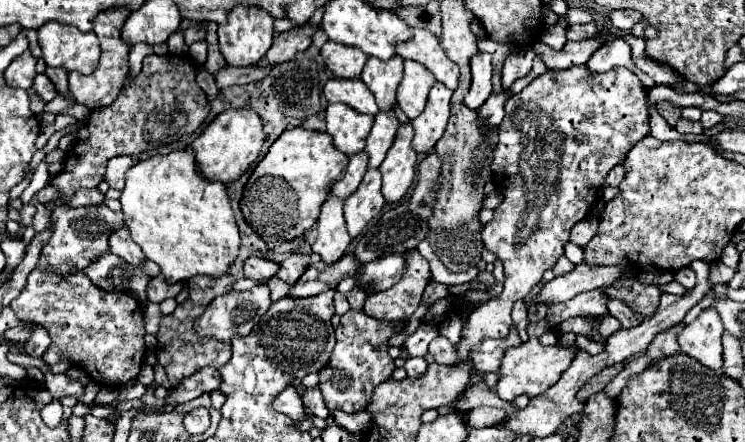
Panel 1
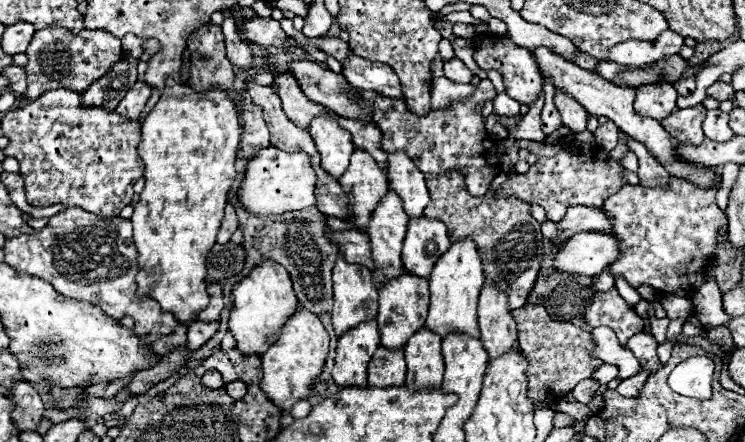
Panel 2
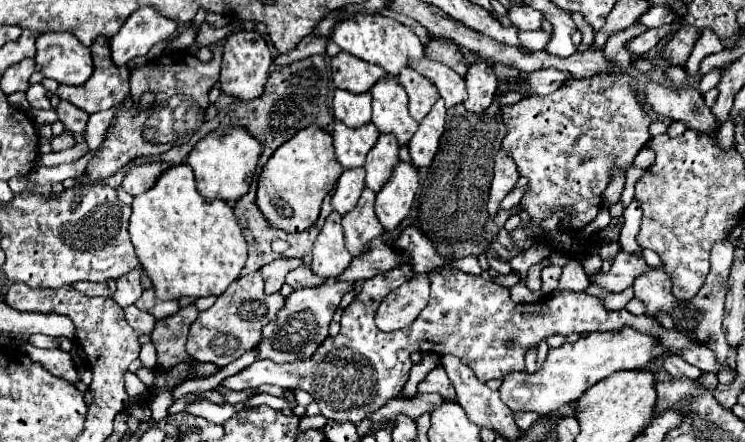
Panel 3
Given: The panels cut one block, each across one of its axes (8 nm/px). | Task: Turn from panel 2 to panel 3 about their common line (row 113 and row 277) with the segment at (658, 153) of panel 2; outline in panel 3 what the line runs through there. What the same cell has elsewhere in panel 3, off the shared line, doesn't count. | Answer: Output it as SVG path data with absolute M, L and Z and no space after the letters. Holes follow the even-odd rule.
M620 250L608 272L600 270L588 278L590 278L590 284L596 284L608 292L622 292L622 290L630 288L634 278L646 270L648 270L648 266L646 266L644 258L638 258L634 254L626 254Z

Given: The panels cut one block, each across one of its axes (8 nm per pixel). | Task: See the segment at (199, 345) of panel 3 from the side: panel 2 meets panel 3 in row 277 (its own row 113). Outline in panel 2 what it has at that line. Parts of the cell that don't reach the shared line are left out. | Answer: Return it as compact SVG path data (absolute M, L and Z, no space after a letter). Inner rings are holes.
M248 104L240 116L242 124L242 140L240 140L240 158L252 158L258 150L270 146L270 132L266 122L262 120L262 110L254 104Z

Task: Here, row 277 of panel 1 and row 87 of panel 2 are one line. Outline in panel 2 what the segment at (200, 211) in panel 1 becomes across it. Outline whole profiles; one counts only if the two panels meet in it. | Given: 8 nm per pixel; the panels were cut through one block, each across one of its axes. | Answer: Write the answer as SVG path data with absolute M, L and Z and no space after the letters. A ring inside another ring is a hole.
M166 78L160 100L152 112L142 122L142 142L138 144L138 154L144 160L146 186L136 202L132 224L134 242L140 252L138 266L142 272L136 276L138 294L154 298L164 312L172 312L180 322L194 320L208 304L206 294L206 256L216 244L216 234L220 230L220 220L224 216L224 206L228 202L228 192L236 178L236 150L240 144L242 126L238 122L238 112L234 102L228 98L228 90L218 86L196 92L184 82Z

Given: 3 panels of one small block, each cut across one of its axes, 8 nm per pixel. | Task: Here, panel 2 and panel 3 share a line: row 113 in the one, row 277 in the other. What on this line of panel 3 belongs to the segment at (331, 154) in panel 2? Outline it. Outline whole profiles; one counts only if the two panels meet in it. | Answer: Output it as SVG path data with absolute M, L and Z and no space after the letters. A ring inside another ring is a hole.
M332 212L316 242L314 242L314 260L312 260L312 270L322 276L322 278L332 278L338 276L344 268L348 268L352 254L344 246L344 232L340 226L340 214Z

